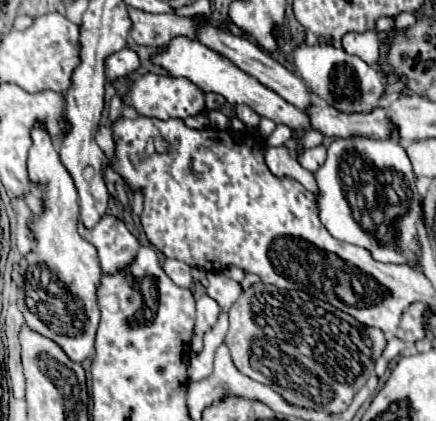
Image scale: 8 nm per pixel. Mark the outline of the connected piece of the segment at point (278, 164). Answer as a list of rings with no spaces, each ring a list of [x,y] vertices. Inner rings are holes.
[[[282,144],[276,148],[266,148],[266,164],[270,168],[272,174],[276,176],[288,176],[298,180],[306,190],[318,194],[318,186],[314,180],[314,174],[306,168],[300,166],[298,158],[294,154],[290,154],[290,150]]]

